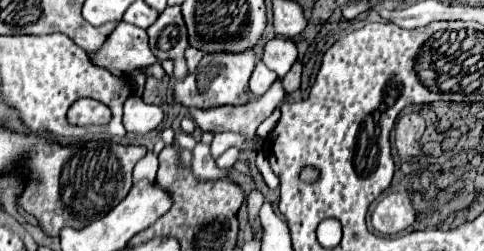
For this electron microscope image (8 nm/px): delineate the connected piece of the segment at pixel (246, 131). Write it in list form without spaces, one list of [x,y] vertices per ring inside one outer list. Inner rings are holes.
[[[277,80],[261,98],[251,100],[247,106],[219,106],[219,110],[189,110],[195,124],[203,132],[239,132],[243,136],[255,136],[257,126],[277,108],[285,98],[281,80]]]

